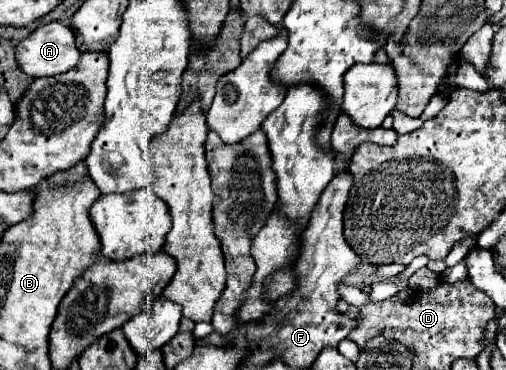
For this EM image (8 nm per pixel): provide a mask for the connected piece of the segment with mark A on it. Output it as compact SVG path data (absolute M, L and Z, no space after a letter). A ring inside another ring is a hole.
M50 22L50 24L36 28L32 34L28 34L16 46L16 62L18 62L20 70L34 78L64 74L78 64L78 58L80 58L80 50L76 50L72 28L68 28L62 22Z

